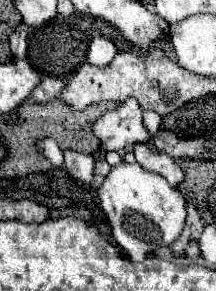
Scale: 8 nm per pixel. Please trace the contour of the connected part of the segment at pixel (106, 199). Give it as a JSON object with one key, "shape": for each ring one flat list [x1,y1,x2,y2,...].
{"shape":[[119,162,111,168,103,184,99,186,101,210,107,216,111,234,121,250,133,262,143,262,157,248,175,242,185,226,185,198,183,194,169,186,169,182,153,172,143,170,137,162]]}

